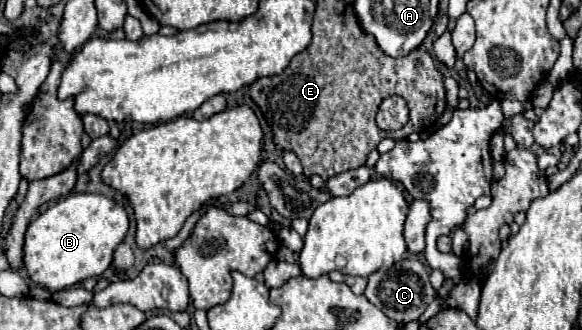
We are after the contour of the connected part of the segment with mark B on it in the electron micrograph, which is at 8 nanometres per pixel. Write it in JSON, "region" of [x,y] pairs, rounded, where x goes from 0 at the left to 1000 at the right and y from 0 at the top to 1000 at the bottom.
{"region":[[[124,585],[69,645],[45,700],[41,809],[55,852],[86,882],[134,864],[151,839],[175,833],[199,748],[220,706],[220,645],[210,615],[165,585]]]}

